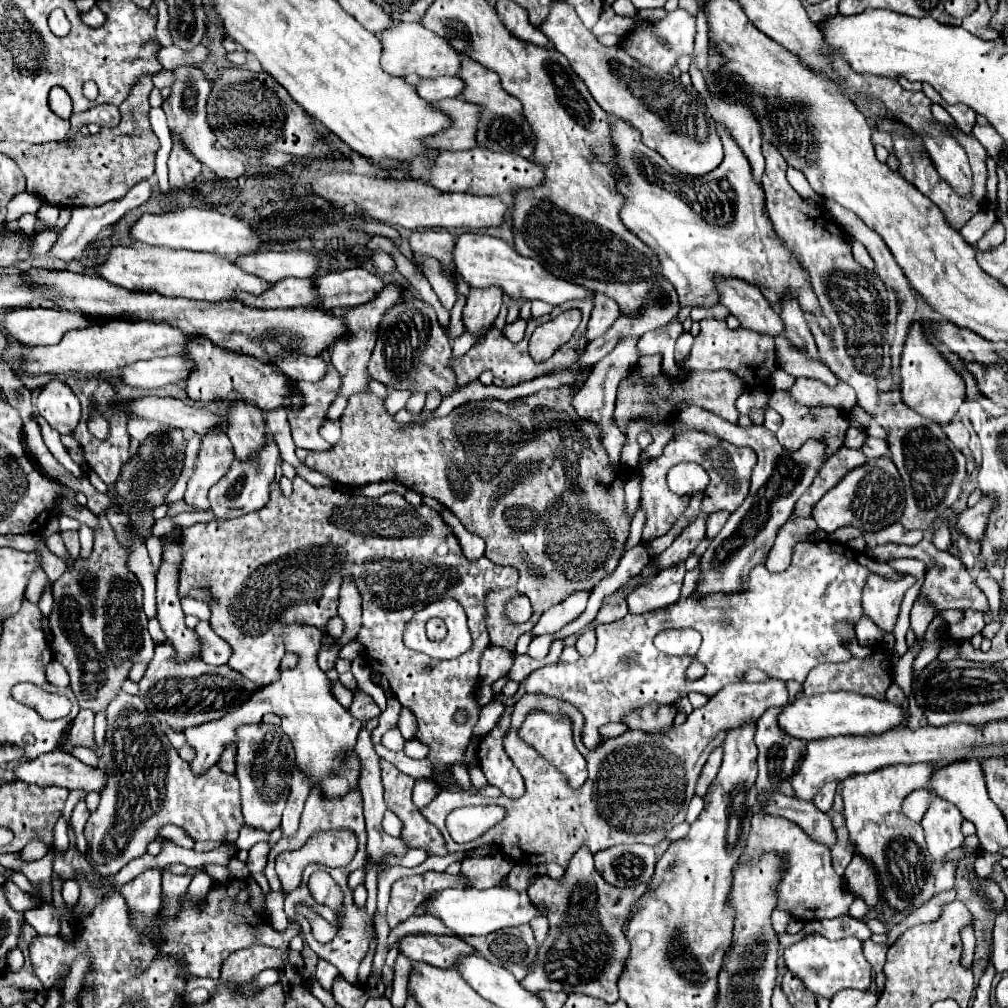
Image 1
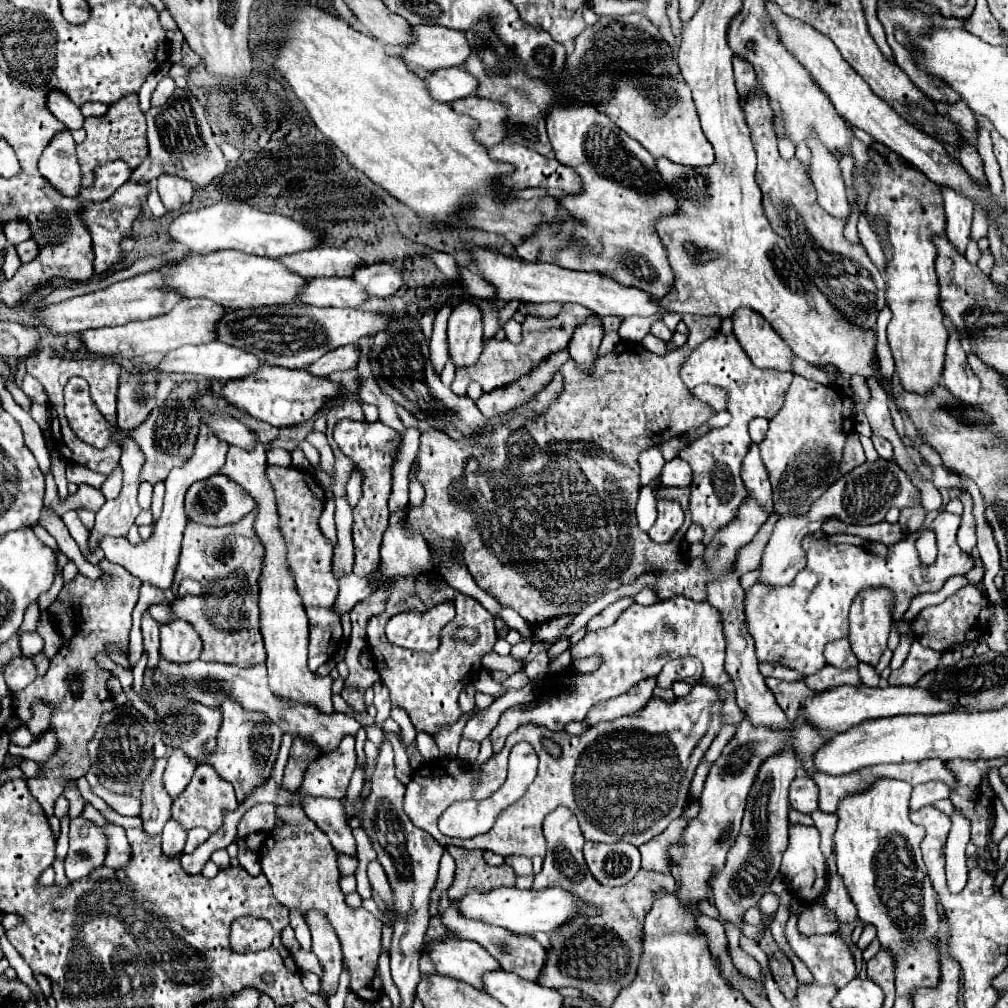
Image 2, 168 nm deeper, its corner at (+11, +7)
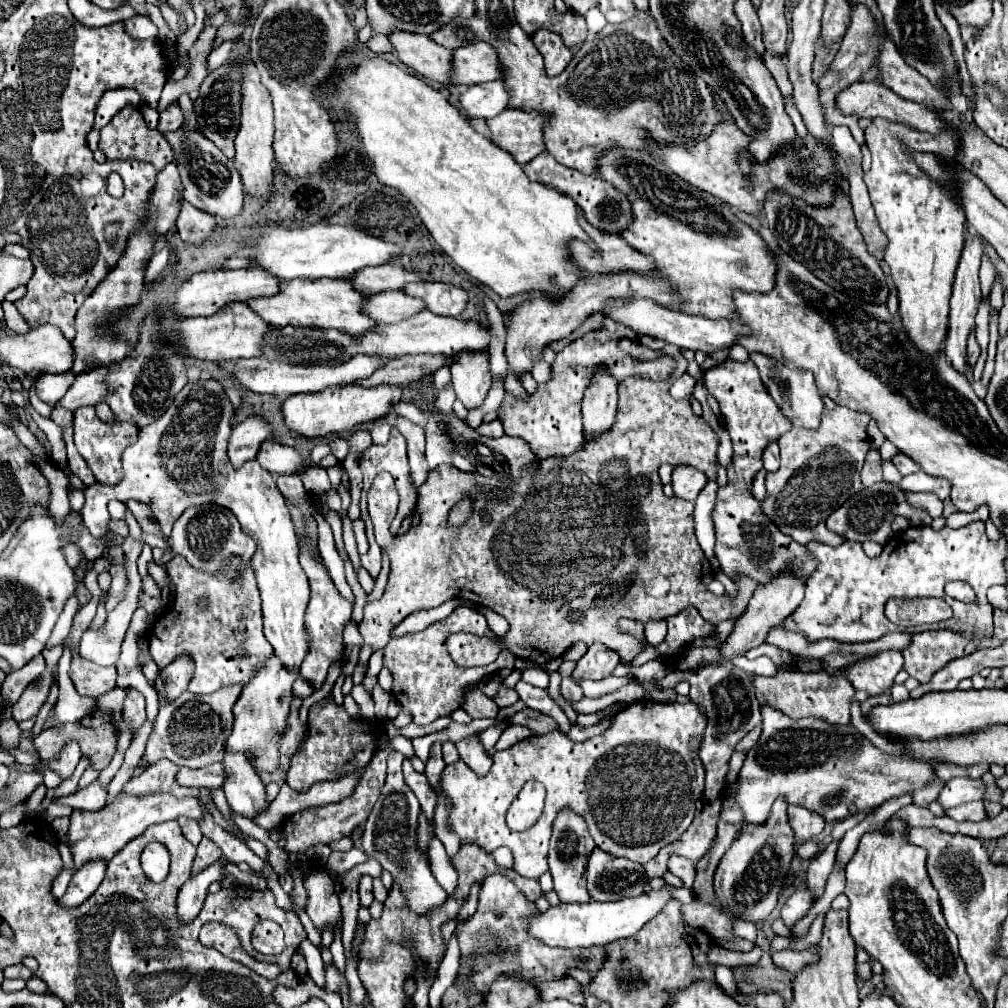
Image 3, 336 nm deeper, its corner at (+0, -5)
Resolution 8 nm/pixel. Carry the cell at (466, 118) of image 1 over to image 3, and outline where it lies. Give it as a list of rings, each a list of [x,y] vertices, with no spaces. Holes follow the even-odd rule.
[[[508,108],[502,114],[486,120],[494,134],[494,144],[510,152],[518,164],[526,164],[546,150],[544,126],[548,116],[542,112],[526,112]]]

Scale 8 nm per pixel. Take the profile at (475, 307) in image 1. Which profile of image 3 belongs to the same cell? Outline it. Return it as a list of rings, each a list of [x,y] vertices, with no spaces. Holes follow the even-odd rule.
[[[460,352],[458,364],[454,364],[450,370],[456,398],[466,406],[466,410],[480,408],[492,386],[488,354],[478,352],[478,356],[462,356]]]

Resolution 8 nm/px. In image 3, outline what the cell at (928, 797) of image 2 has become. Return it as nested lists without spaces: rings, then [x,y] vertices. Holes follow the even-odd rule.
[[[954,778],[950,782],[946,782],[946,786],[942,788],[938,802],[942,804],[942,808],[954,808],[966,802],[974,802],[974,800],[982,800],[986,794],[984,782],[982,780],[972,780],[972,778]]]

